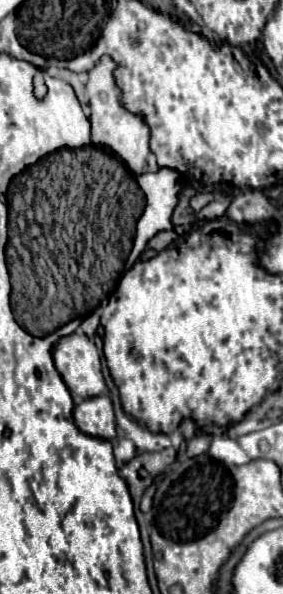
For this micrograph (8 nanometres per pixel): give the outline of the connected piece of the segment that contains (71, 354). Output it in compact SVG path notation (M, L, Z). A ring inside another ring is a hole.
M83 331L61 337L53 345L51 357L76 405L105 391L99 351Z

